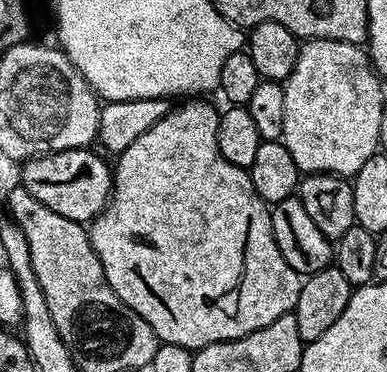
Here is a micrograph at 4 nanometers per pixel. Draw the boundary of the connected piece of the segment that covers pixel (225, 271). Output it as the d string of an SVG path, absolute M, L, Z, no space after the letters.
M192 97L184 101L189 103L184 103L181 107L173 106L166 113L166 117L162 117L158 125L150 125L150 129L146 129L146 133L142 133L142 137L138 137L138 141L134 141L130 149L119 152L117 159L120 160L114 163L112 173L112 195L108 198L104 210L88 227L88 240L94 245L94 253L98 253L98 261L102 261L109 289L130 310L138 313L138 317L142 317L142 321L146 321L150 329L154 329L160 343L182 345L193 353L199 347L241 339L258 329L266 329L266 325L270 325L270 321L278 321L278 317L293 314L302 282L302 276L286 263L286 259L279 251L271 223L272 212L269 204L265 203L262 197L258 197L251 174L243 167L230 165L230 161L222 157L222 149L218 149L220 111L200 99L203 98Z

